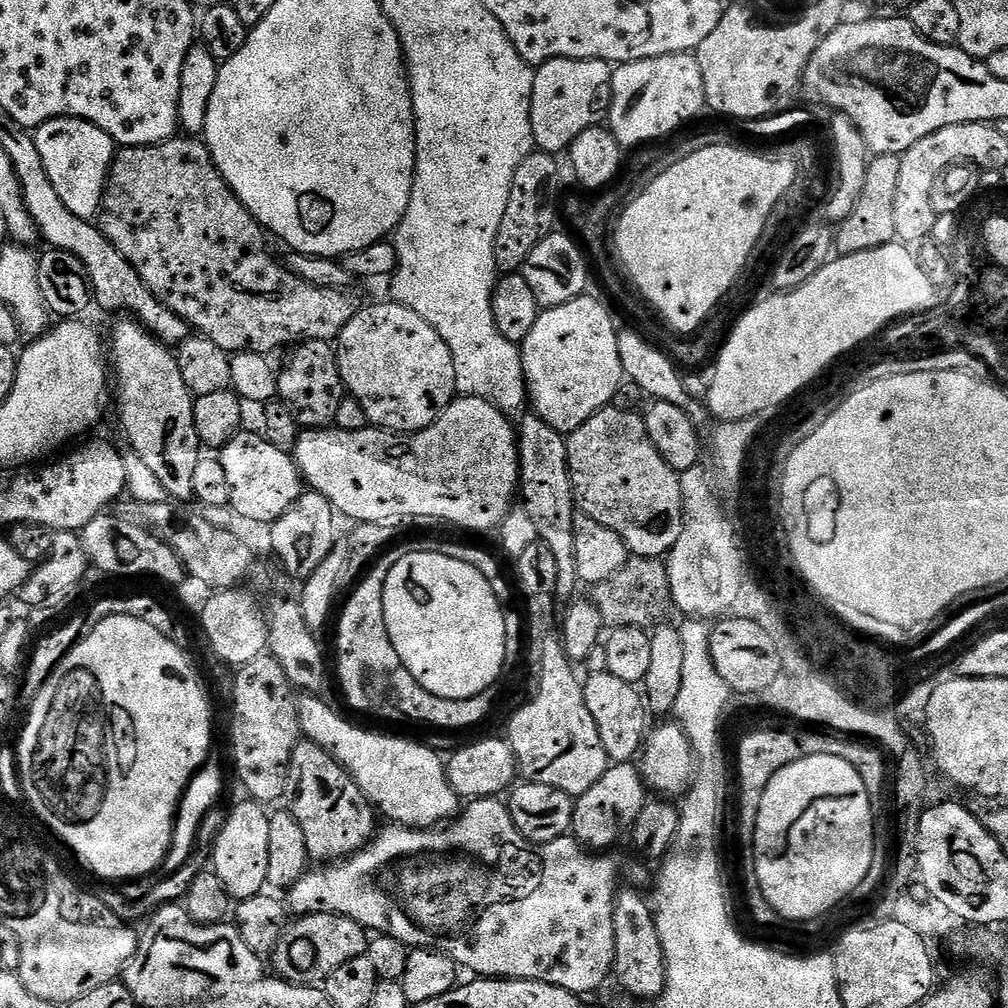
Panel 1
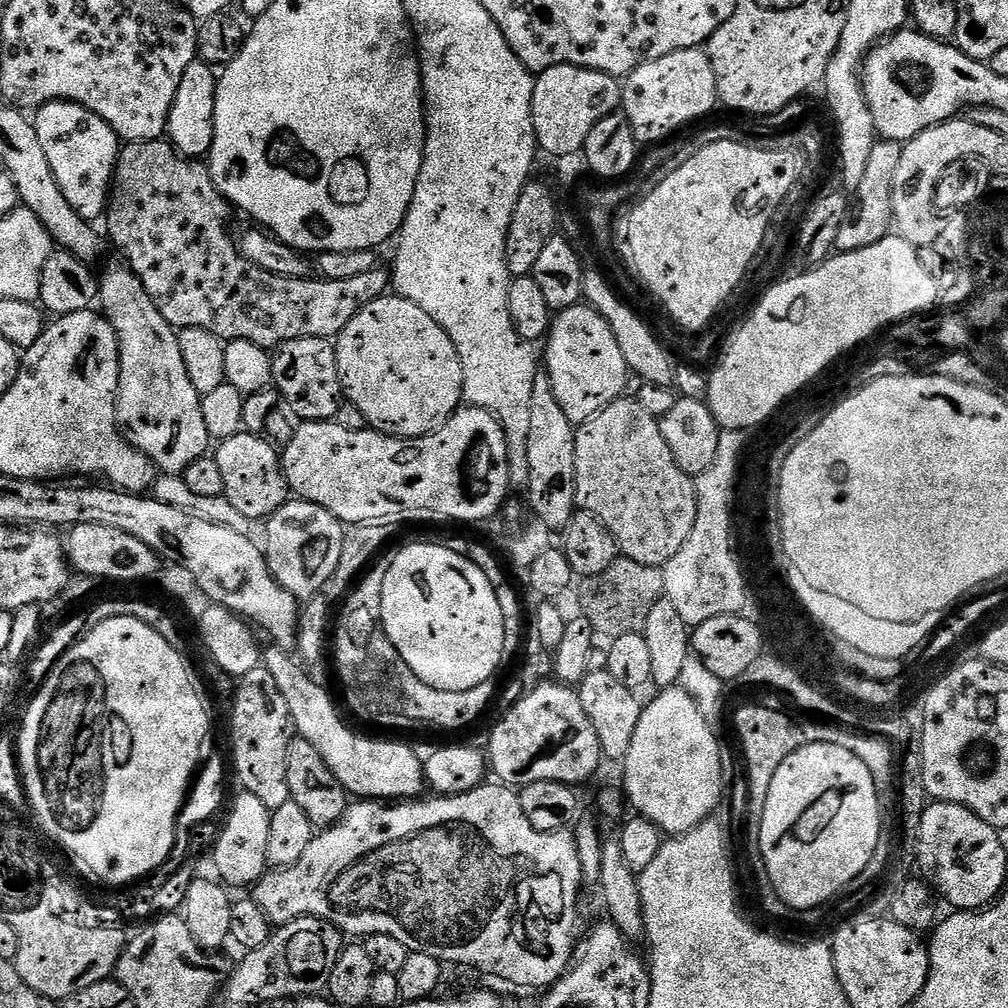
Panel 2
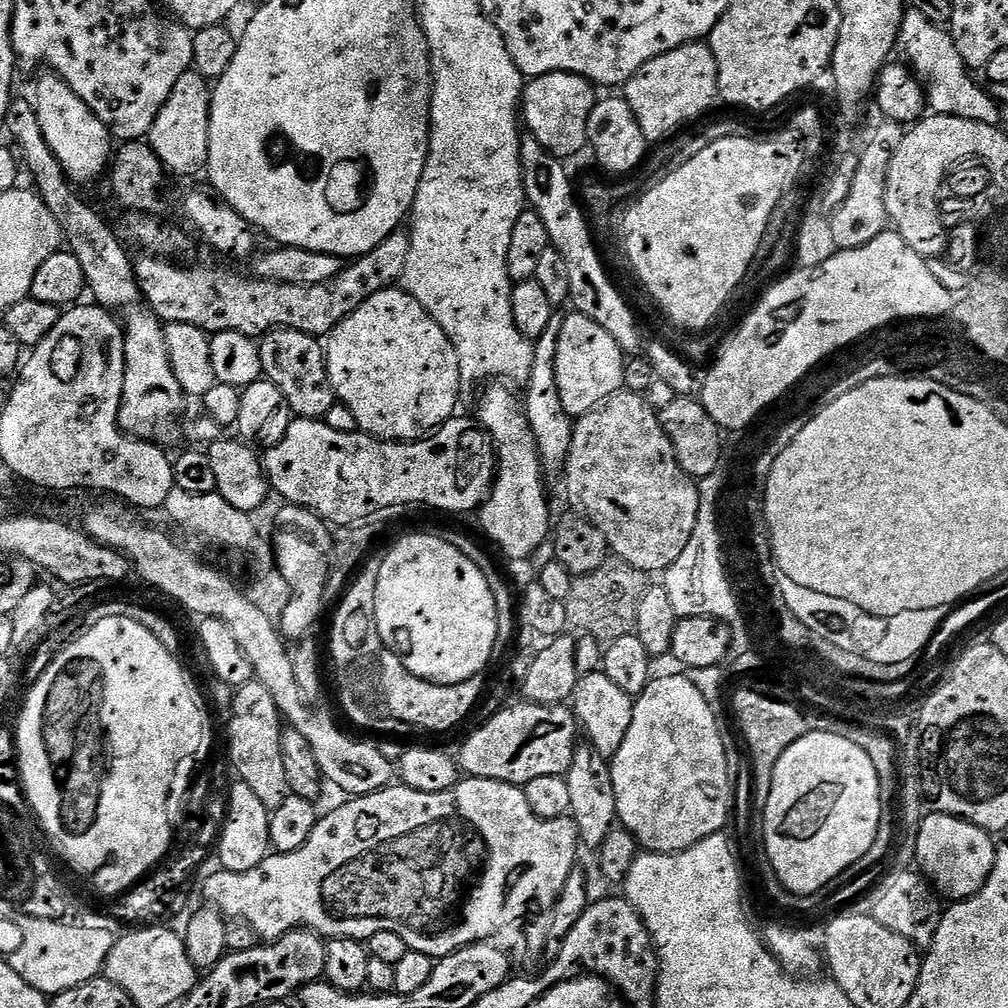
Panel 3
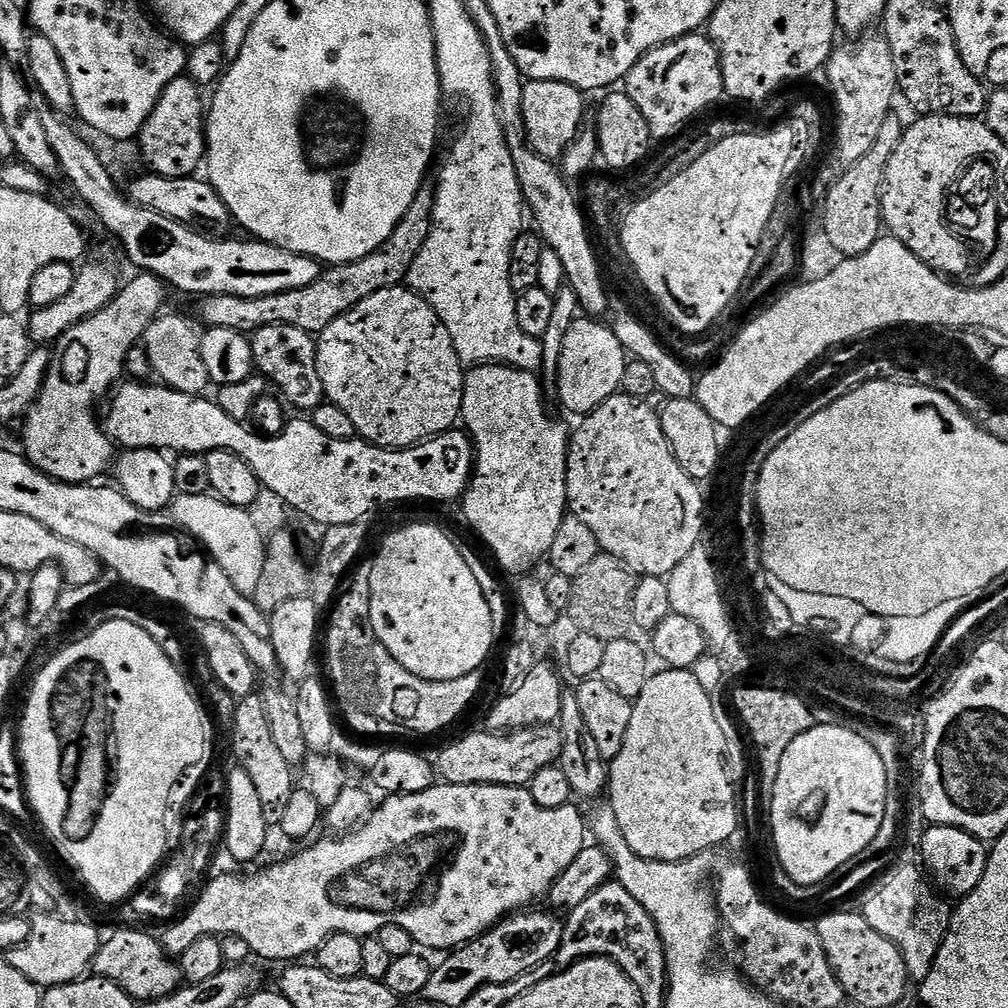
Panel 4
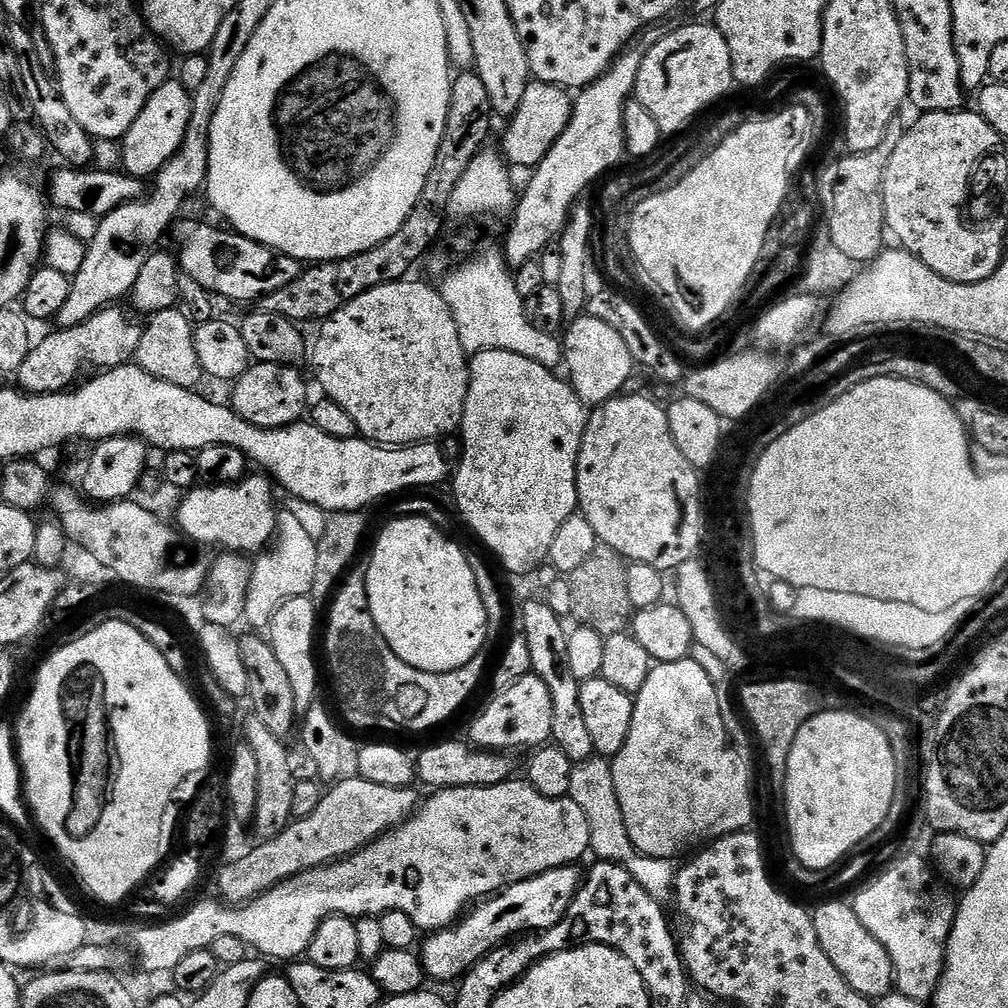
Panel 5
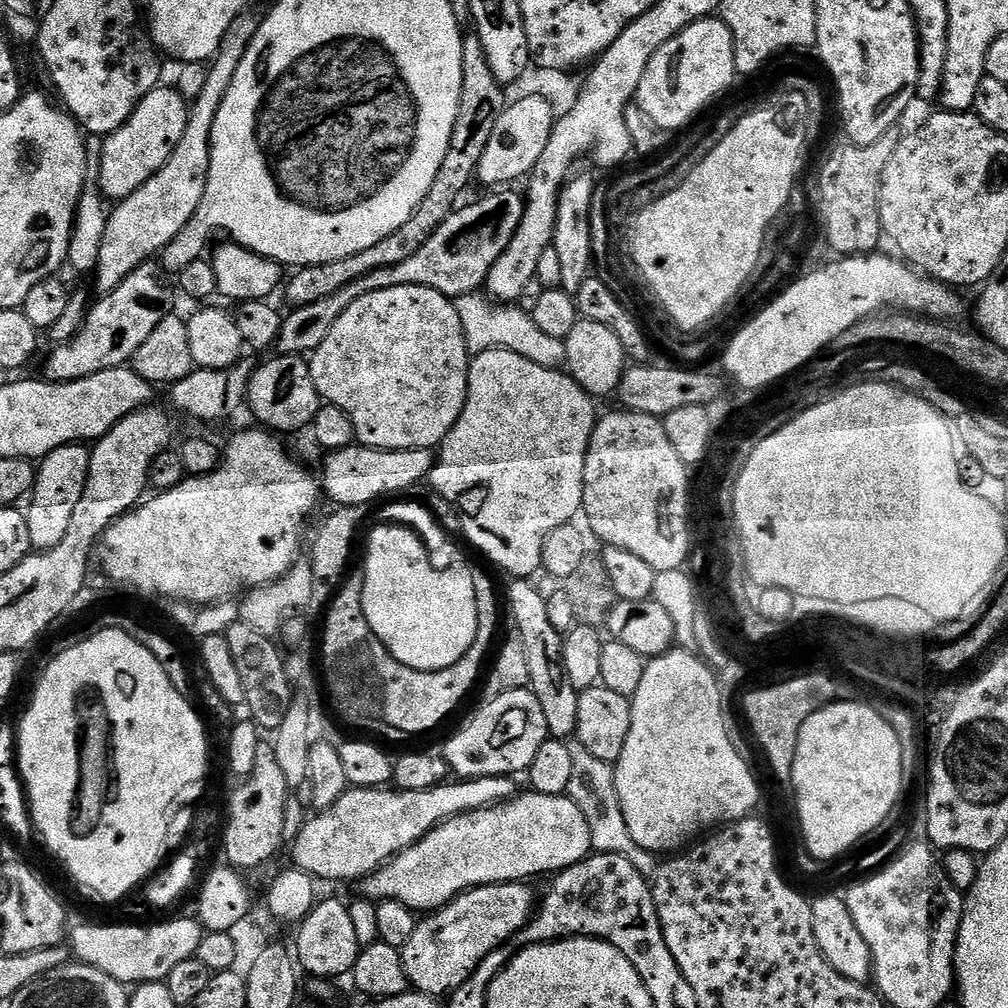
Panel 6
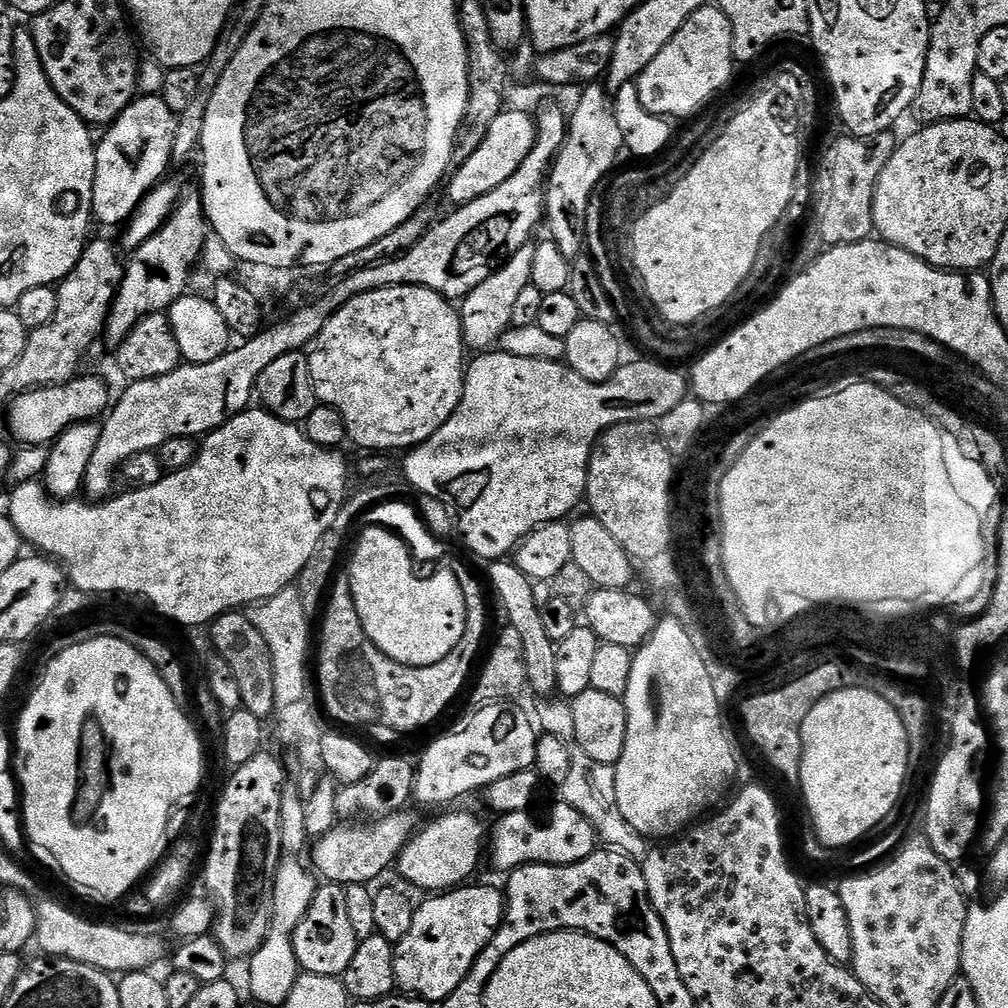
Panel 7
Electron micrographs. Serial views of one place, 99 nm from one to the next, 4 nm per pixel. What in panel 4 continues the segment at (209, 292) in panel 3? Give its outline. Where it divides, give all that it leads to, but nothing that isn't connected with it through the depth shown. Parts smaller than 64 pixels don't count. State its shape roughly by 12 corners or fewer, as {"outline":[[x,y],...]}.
{"outline":[[435,183],[390,238],[325,267],[302,290],[205,296],[208,328],[275,324],[313,334],[378,290],[407,281],[430,238]]}

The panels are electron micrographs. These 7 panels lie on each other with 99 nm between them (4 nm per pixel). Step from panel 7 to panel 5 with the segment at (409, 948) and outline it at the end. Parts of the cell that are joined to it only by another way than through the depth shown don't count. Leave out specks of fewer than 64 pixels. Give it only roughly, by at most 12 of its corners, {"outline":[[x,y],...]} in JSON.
{"outline":[[576,864],[503,888],[431,933],[429,981],[459,981],[525,934],[558,926]]}

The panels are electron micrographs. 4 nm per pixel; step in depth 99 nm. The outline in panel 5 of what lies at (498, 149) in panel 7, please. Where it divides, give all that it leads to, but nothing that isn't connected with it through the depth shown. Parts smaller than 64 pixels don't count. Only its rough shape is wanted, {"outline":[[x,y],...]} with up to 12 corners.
{"outline":[[530,82],[502,155],[535,169],[570,122],[573,97]]}

